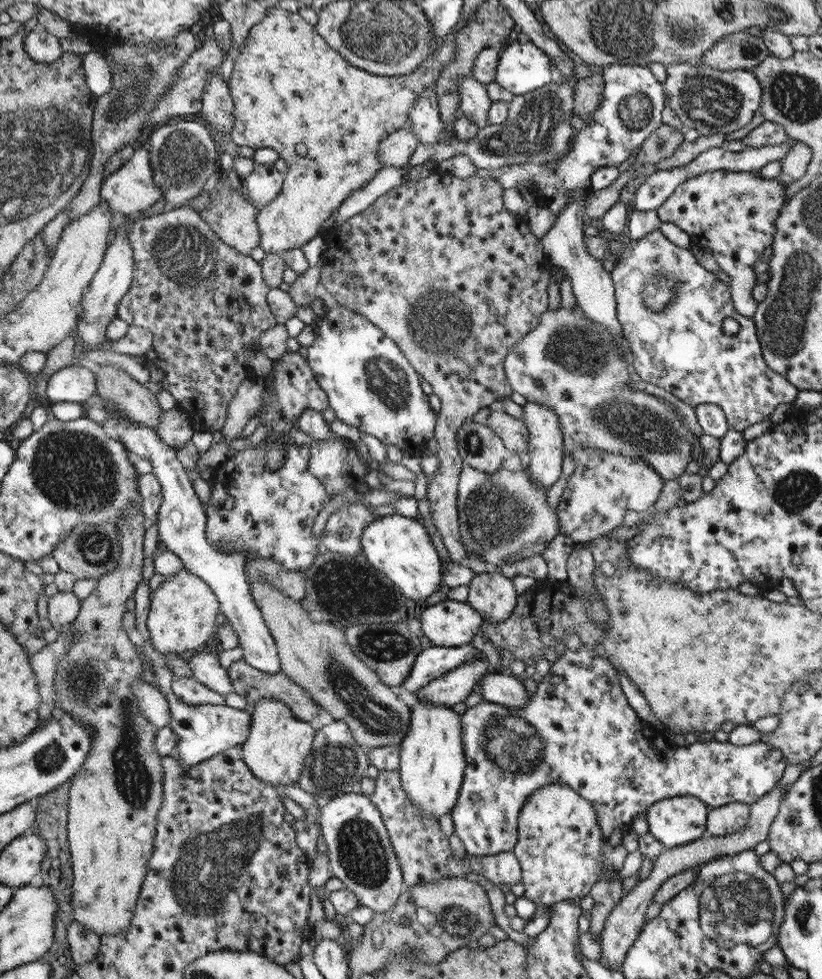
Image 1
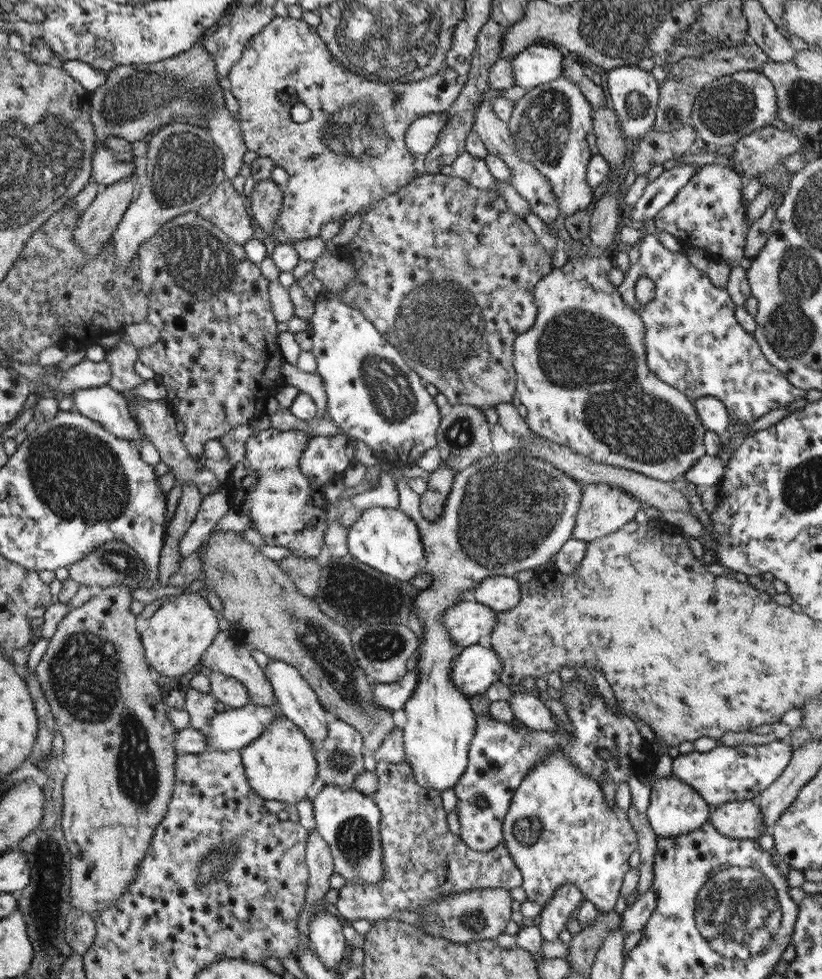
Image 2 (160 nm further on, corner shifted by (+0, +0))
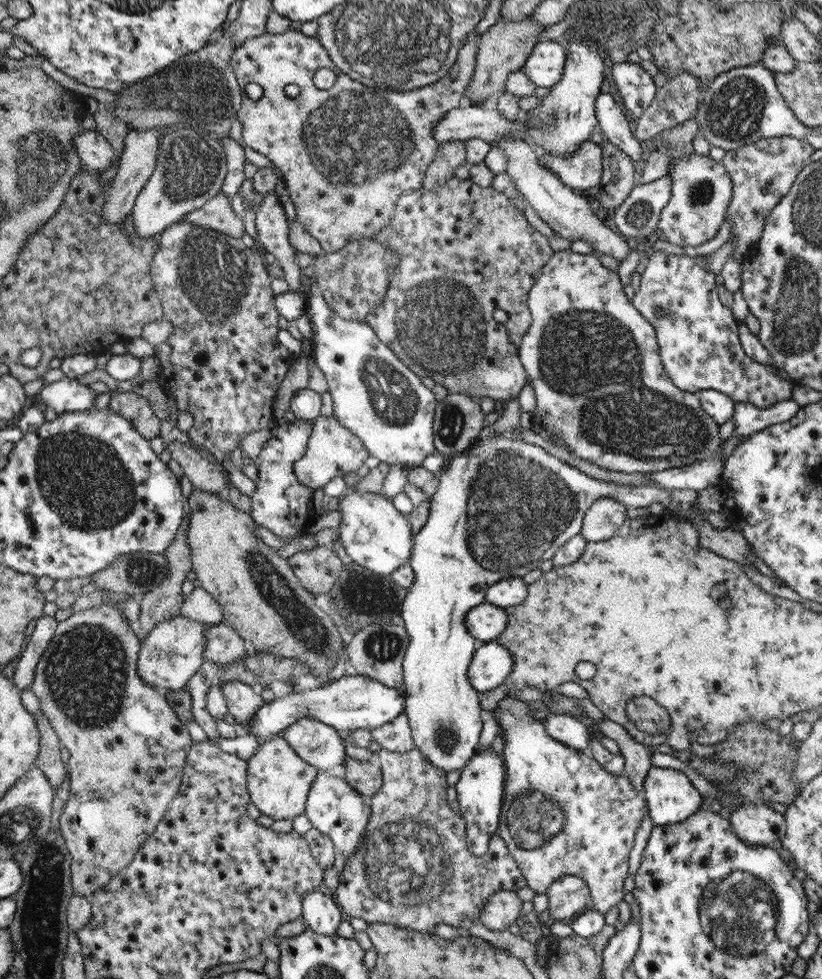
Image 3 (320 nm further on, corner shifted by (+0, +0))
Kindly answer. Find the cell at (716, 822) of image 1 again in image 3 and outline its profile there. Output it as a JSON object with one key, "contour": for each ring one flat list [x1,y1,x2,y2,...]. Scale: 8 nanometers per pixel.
{"contour":[[763,803,744,804,728,820,736,836,750,845,768,845,781,840,787,826,785,816]]}

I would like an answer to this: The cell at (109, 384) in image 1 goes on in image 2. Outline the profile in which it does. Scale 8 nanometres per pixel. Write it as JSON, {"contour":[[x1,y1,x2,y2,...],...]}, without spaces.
{"contour":[[138,397,128,398,127,400,128,402,133,401,137,405,136,420,141,426,142,434,148,436,150,442,156,446,161,454,161,461,165,462,173,471,178,484,182,487,185,484,193,484,203,496,210,496,210,494,220,490,222,483,216,479,216,475,208,469,199,469,197,465,199,461,191,457,187,446,183,443,183,435,176,431,176,418,171,413,167,400,150,401]]}

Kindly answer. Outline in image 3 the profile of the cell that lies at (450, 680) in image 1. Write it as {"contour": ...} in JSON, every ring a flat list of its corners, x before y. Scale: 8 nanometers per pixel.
{"contour":[[497,641,478,645,467,672,468,680,480,692,503,685,515,666,515,657]]}

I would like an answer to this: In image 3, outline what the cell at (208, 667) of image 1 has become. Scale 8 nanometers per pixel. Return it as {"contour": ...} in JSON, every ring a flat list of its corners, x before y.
{"contour":[[239,680,222,682,221,689,226,699,228,712,232,714,238,725,253,722,256,711,265,703,256,687]]}

